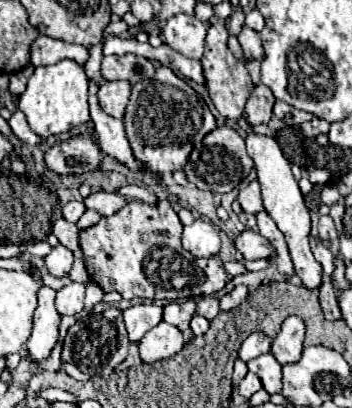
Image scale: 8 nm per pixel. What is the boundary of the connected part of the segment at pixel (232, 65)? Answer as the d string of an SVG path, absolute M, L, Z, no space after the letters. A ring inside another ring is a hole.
M215 23L209 27L207 39L205 39L205 53L201 57L201 67L203 67L203 77L205 77L205 87L209 91L209 97L213 101L213 105L217 107L217 111L227 117L227 119L239 119L243 115L245 103L251 95L251 89L255 87L245 65L233 57L233 53L227 47L227 27L225 23Z

